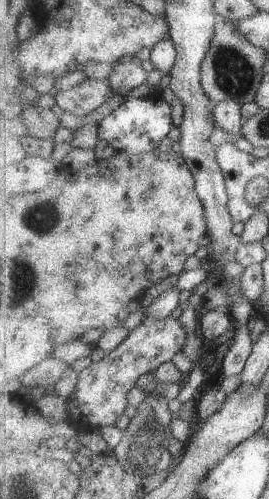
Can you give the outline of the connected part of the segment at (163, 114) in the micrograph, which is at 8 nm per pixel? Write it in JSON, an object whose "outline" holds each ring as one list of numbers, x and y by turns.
{"outline":[[154,97,128,98,120,107,100,122,99,139,104,139,114,147,116,152,140,155,153,152,166,137,176,136,172,123,172,107,161,99]]}

